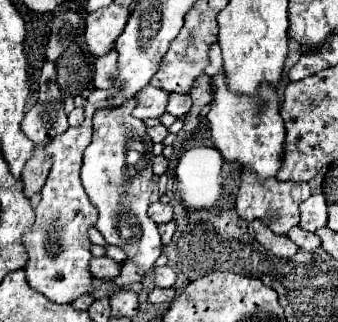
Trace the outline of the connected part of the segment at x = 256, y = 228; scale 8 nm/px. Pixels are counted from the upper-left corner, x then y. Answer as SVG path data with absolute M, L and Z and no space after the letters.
M260 219L250 221L248 227L250 235L254 235L268 251L272 251L276 257L294 257L294 253L298 251L298 247L294 245L294 241L288 239L288 235L278 235L274 231L270 231L268 225L264 225Z

